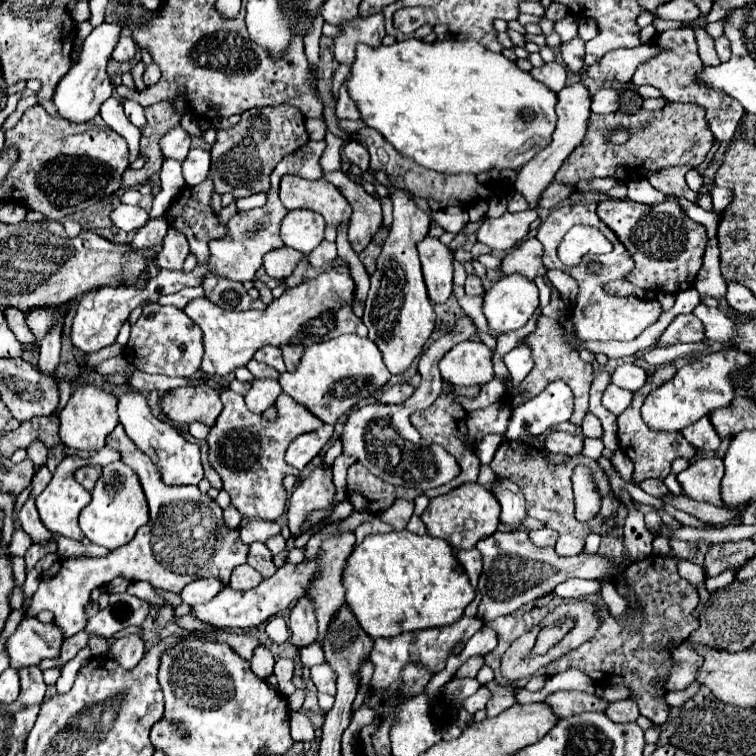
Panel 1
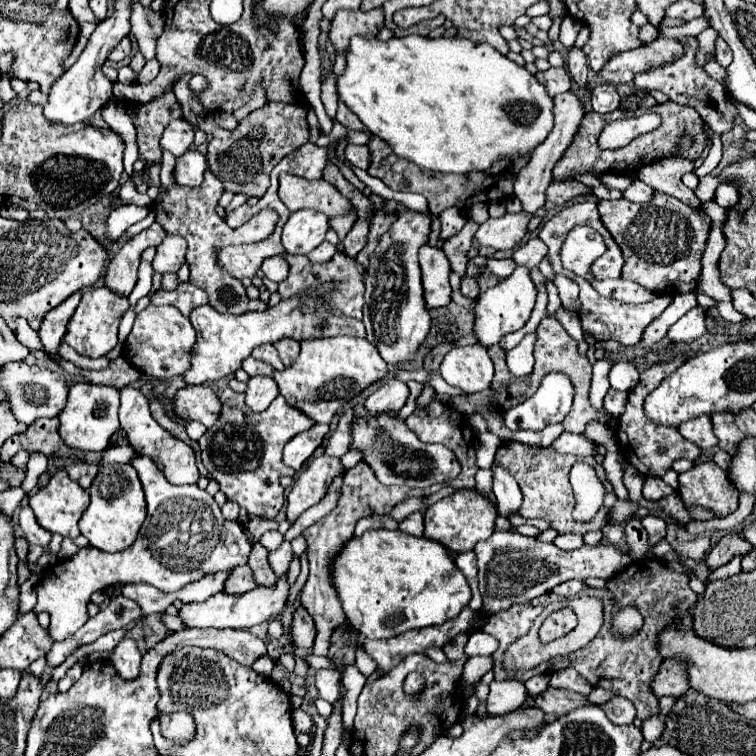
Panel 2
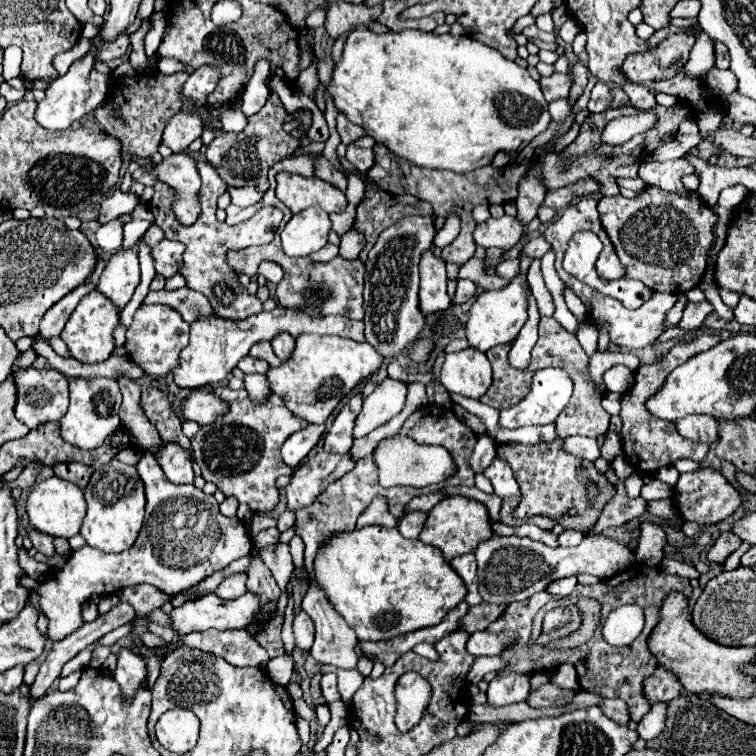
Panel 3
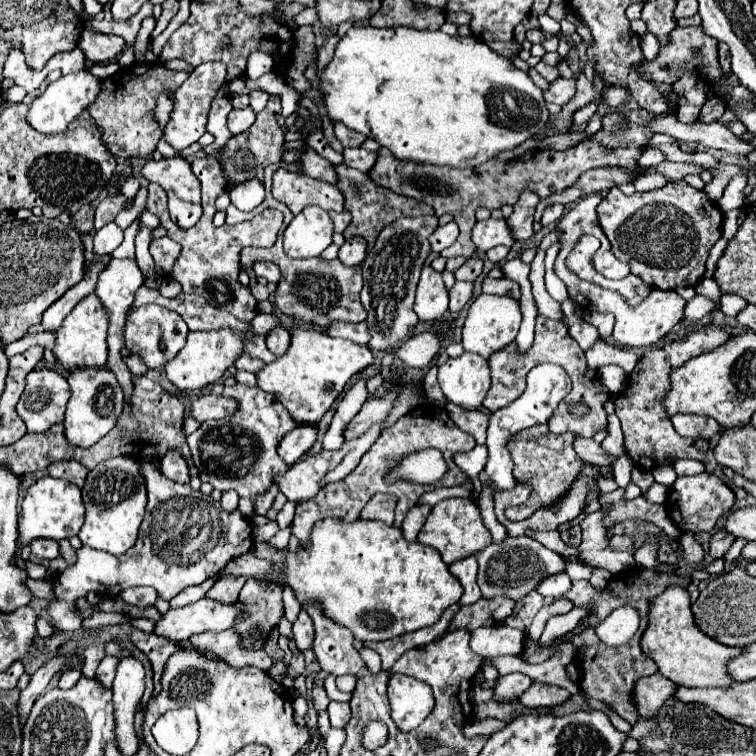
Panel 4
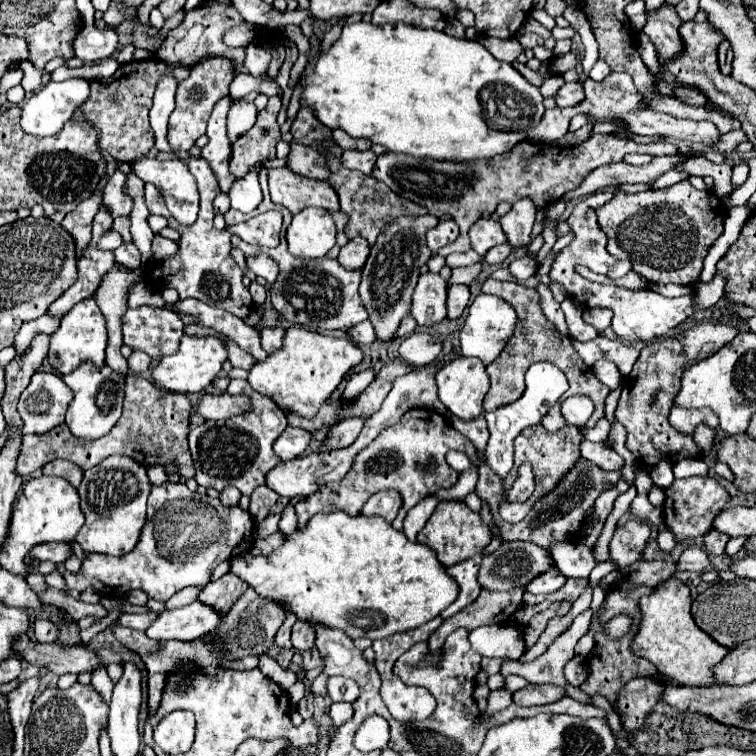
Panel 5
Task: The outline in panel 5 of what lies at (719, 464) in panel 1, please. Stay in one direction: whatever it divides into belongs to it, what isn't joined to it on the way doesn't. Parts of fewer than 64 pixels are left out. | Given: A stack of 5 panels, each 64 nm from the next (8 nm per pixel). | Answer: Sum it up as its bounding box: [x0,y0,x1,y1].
[664,476,730,542]

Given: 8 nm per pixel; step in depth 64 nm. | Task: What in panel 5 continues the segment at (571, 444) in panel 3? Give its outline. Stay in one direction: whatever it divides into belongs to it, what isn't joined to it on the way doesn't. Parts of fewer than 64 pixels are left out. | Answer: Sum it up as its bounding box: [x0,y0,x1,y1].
[580,440,624,470]

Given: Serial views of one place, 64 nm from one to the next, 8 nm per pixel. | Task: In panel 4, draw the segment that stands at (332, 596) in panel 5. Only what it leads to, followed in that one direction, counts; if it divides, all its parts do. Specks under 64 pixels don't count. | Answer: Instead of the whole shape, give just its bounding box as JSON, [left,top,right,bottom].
[222,520,462,640]

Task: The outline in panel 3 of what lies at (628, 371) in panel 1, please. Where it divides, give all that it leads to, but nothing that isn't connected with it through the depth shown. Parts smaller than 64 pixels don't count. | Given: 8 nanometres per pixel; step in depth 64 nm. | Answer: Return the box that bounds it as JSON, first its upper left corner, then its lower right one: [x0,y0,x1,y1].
[604,366,634,394]

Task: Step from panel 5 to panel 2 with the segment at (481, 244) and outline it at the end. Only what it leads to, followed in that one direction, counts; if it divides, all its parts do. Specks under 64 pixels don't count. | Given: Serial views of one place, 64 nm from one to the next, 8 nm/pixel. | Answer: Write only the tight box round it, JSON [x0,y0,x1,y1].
[476,207,546,250]

